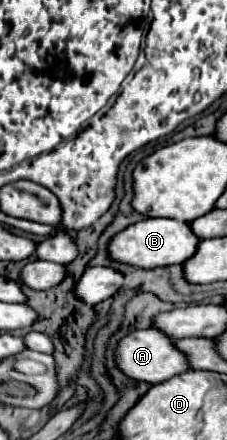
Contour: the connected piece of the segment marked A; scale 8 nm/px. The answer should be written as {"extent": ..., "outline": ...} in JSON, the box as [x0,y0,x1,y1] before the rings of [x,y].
{"extent":[117,327,189,383],"outline":[[[149,327],[149,329],[143,329],[143,331],[129,333],[119,343],[117,361],[119,361],[119,367],[127,375],[131,375],[131,377],[135,377],[139,381],[149,381],[149,383],[163,383],[163,381],[179,375],[179,373],[189,371],[187,353],[177,349],[175,341],[167,333],[161,333],[157,327]]]}

